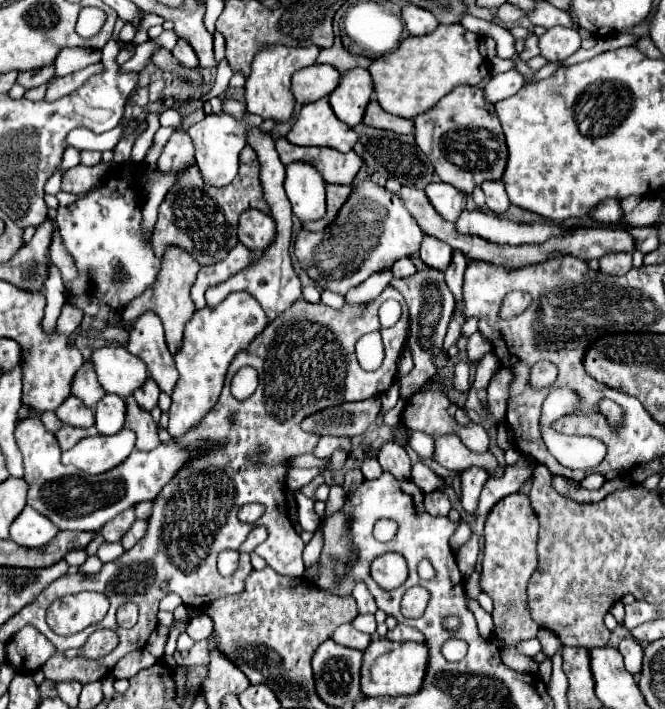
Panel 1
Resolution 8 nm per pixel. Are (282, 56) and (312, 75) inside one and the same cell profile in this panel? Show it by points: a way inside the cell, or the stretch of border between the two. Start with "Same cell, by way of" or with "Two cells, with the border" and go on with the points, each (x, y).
Two cells, with the border (296, 102), (296, 100), (293, 98), (291, 90), (293, 74), (296, 74), (300, 69), (305, 69), (307, 66), (312, 66), (315, 63)

